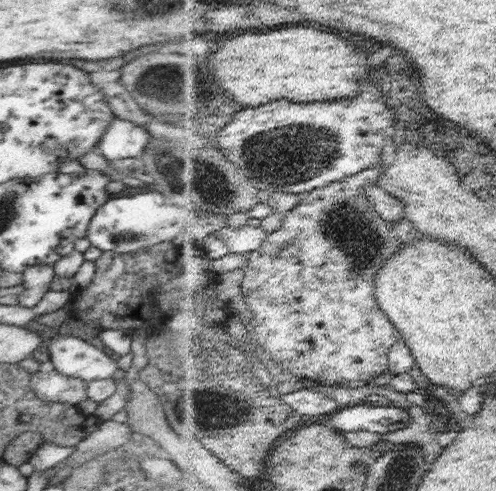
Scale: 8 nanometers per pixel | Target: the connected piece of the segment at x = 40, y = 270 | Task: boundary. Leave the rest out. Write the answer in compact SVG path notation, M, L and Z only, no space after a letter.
M37 264L26 267L23 271L25 287L22 294L19 294L19 306L26 308L35 307L40 299L46 294L45 289L55 279L54 266Z

